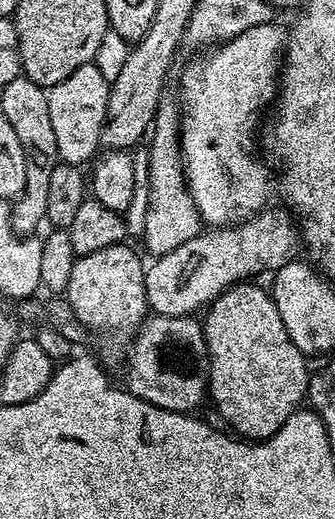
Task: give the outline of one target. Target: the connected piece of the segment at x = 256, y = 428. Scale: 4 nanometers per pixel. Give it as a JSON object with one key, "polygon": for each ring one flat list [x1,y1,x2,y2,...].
{"polygon":[[246,281,228,287,217,299,214,299,209,304,204,312,203,326,205,328,205,340,207,341,207,353,209,354,209,389,207,392,208,398,213,399,213,403,217,406,217,411,234,427,232,430,236,432,242,440,245,441,260,441,269,439,283,425,283,421,287,421,287,417,291,417,291,413,298,410,306,402,309,393,309,376,311,367,308,367,307,356,295,347,295,342,291,341,288,336,287,328,283,325,283,319,279,317,279,311,276,308,275,301,272,299,270,292,264,287,256,287,256,282]]}

